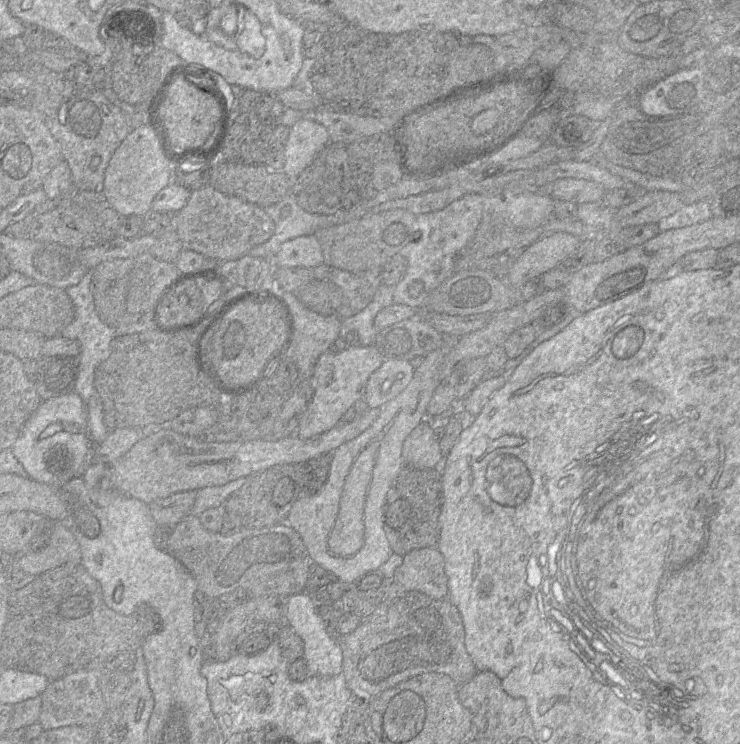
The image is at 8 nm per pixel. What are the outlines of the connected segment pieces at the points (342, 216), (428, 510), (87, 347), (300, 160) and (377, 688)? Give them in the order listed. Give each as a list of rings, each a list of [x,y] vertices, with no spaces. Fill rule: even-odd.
[[[288,193],[276,204],[262,207],[275,223],[273,235],[264,243],[252,248],[251,256],[271,259],[279,251],[281,245],[291,239],[304,235],[316,234],[318,230],[331,225],[343,224],[364,215],[355,215],[353,208],[345,208],[331,215],[309,213],[296,201],[293,193]],[[284,206],[291,208],[286,218],[281,218],[280,211]]]
[[[403,467],[391,485],[384,508],[385,533],[392,553],[404,556],[415,549],[437,546],[443,496],[441,468]]]
[[[93,269],[87,270],[77,285],[65,289],[73,302],[75,316],[73,321],[62,330],[61,335],[79,342],[81,346],[81,351],[78,356],[79,372],[74,392],[81,397],[85,404],[87,422],[92,439],[96,444],[100,444],[107,438],[111,430],[105,425],[103,401],[94,386],[95,371],[111,354],[111,342],[115,338],[115,328],[104,323],[98,316],[91,292],[92,272]]]
[[[302,117],[290,126],[283,171],[296,179],[329,142],[328,130],[322,124]]]
[[[411,591],[397,599],[386,599],[350,634],[336,640],[343,653],[343,672],[347,685],[356,697],[375,697],[411,677],[428,672],[447,674],[458,685],[469,682],[479,672],[465,646],[465,632],[458,608],[449,598],[433,599]]]

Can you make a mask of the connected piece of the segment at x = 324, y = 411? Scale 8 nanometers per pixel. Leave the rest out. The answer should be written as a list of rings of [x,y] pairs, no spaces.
[[[353,345],[342,352],[326,352],[317,361],[314,372],[314,396],[303,414],[296,435],[311,438],[325,433],[342,422],[347,410],[364,398],[370,376],[384,363],[374,345]]]

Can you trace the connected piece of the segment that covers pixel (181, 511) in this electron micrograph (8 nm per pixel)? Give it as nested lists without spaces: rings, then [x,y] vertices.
[[[189,490],[158,499],[150,504],[150,512],[158,526],[171,529],[191,513],[196,491]]]

